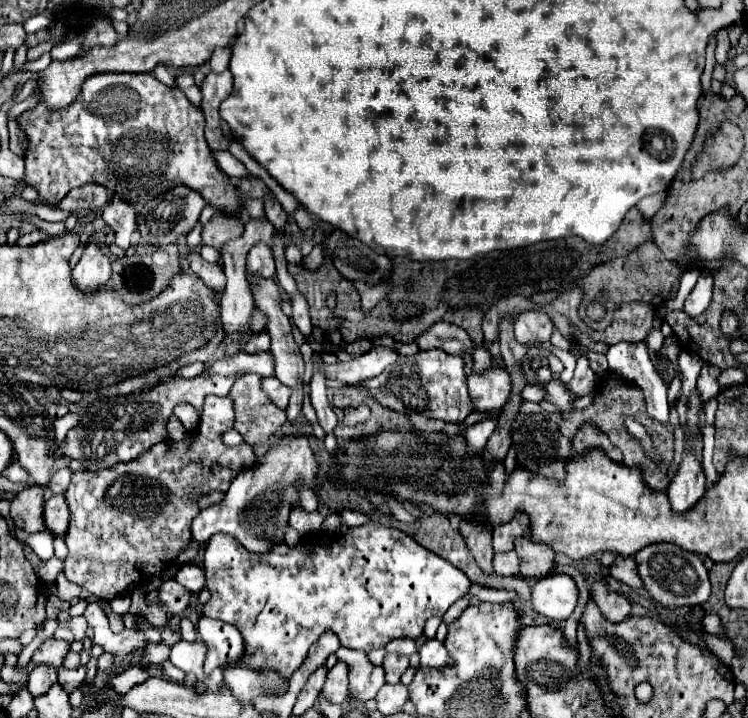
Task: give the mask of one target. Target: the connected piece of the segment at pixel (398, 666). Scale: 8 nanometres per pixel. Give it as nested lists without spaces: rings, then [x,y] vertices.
[[[386,653],[382,665],[386,669],[386,683],[394,685],[394,683],[400,683],[402,673],[408,669],[408,657],[396,655],[396,653]]]

